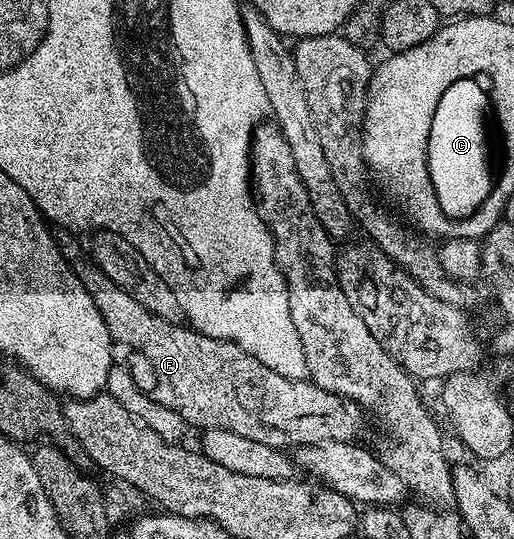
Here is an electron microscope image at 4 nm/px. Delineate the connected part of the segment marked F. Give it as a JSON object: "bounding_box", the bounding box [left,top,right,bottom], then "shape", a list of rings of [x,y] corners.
{"bounding_box":[57,233,367,448],"shape":[[[62,233],[57,238],[57,246],[61,255],[68,260],[77,279],[87,288],[91,300],[95,300],[95,308],[99,308],[99,316],[103,316],[103,324],[107,324],[107,332],[111,336],[111,352],[114,366],[127,368],[131,380],[151,400],[163,404],[163,408],[171,408],[185,421],[186,427],[198,426],[198,431],[226,430],[239,436],[247,436],[250,440],[259,440],[259,444],[278,448],[296,448],[310,446],[320,442],[354,442],[358,441],[361,429],[367,422],[366,415],[355,402],[346,402],[337,394],[319,388],[314,382],[303,378],[279,376],[267,364],[255,360],[243,348],[225,338],[212,338],[206,334],[198,334],[196,330],[185,324],[167,322],[155,316],[155,312],[147,312],[143,304],[131,300],[119,284],[115,284],[98,268],[96,264],[81,259],[81,246],[74,235]]]}

